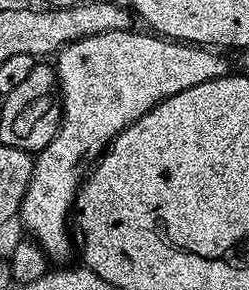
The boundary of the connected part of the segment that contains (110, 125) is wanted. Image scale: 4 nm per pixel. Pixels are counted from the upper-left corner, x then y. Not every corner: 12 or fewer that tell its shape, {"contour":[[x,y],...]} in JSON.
{"contour":[[133,28],[55,55],[60,126],[18,222],[53,263],[88,171],[219,49]]}

